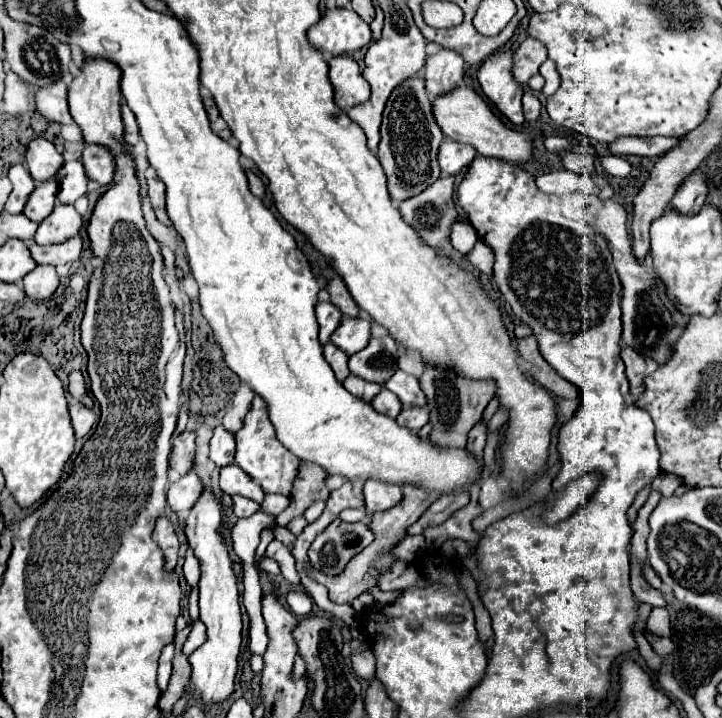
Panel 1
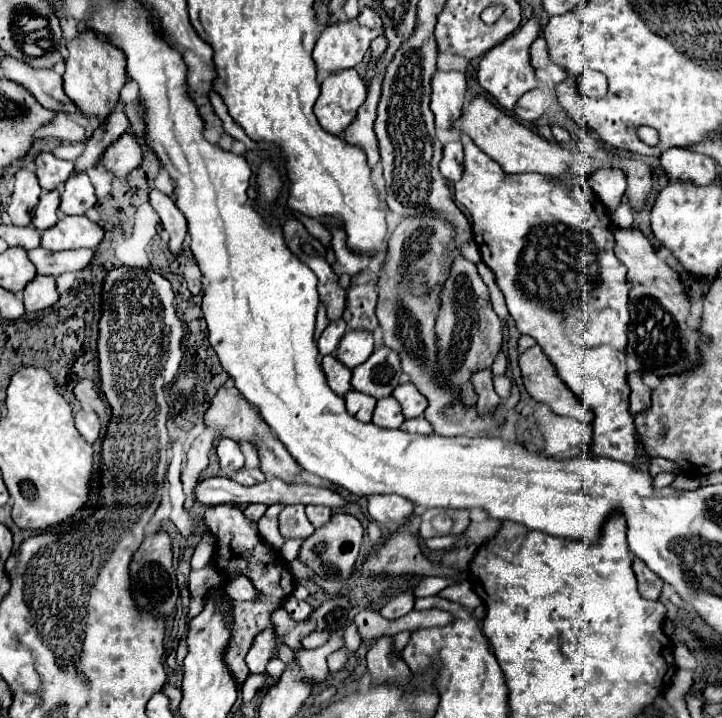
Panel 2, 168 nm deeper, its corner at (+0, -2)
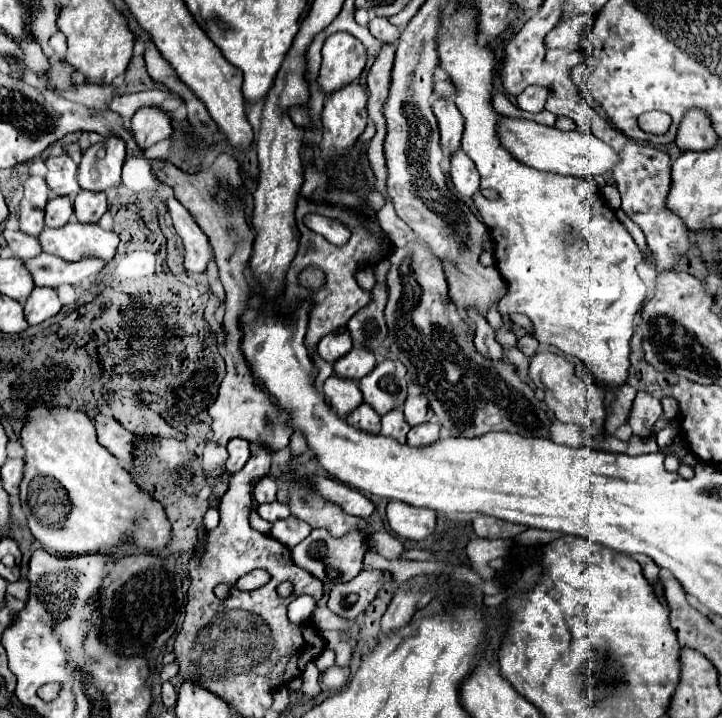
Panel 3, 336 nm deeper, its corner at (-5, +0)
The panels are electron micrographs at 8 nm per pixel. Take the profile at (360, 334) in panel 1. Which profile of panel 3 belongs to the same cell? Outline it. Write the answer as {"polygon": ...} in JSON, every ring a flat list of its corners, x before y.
{"polygon":[[352,349,348,355,334,363,334,375,342,379,360,381,374,369,374,365,376,365,374,353,368,353,368,349]]}

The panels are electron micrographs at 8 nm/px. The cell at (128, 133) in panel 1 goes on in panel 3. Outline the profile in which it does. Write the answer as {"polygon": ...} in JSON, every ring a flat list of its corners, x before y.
{"polygon":[[106,137,104,143,92,145,78,165,80,187,86,191,106,191,110,187,118,187,124,159,126,149,118,137]]}

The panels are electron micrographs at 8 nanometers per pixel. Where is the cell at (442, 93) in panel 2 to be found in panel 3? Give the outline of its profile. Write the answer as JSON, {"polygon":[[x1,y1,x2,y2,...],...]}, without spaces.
{"polygon":[[444,99,434,101,432,105,434,115,438,119,438,129,440,129,440,145,444,155,452,155,460,149,460,139,464,131,464,117,456,109,454,103,446,103]]}

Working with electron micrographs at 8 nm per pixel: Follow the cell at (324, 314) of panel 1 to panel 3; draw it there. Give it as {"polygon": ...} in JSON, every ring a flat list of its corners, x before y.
{"polygon":[[340,329,340,333,330,333,324,337,318,345,318,355,326,363,334,363,340,357,344,357,352,349,352,337,348,337,346,329]]}

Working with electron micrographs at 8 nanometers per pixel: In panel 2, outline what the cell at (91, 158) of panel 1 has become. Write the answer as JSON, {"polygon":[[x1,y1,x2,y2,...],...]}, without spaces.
{"polygon":[[123,135,111,147,105,149,99,165,117,177,125,177,141,163,141,147,133,135]]}

